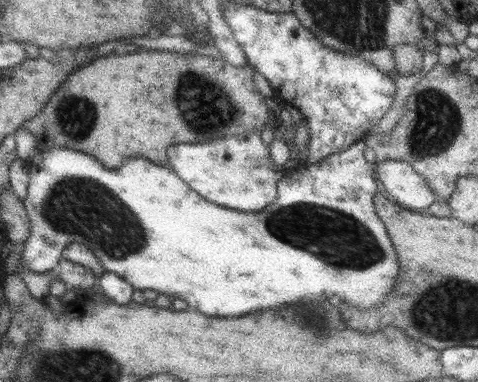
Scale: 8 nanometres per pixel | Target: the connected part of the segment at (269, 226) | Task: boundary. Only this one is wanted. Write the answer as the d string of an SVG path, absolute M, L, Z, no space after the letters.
M364 140L356 141L339 153L332 153L330 156L316 161L313 164L297 164L292 172L287 172L279 178L276 185L276 198L270 203L269 208L263 208L258 212L244 212L226 207L219 207L211 201L203 201L203 197L197 195L188 185L185 185L173 171L155 165L143 157L129 159L117 169L117 173L109 173L99 161L95 161L91 155L75 151L66 147L51 146L47 149L38 149L33 157L25 160L28 169L28 184L26 186L26 196L22 199L27 219L29 220L30 233L22 244L20 264L27 271L43 274L45 271L56 270L62 249L71 242L86 245L93 255L99 260L101 273L111 272L119 275L124 281L129 283L133 290L149 289L163 295L173 295L183 299L189 307L193 307L199 313L205 313L207 317L241 317L251 311L265 311L265 309L279 309L281 305L287 307L291 303L299 301L311 301L311 299L321 299L321 297L337 297L345 301L347 305L355 305L355 309L371 309L375 305L381 305L383 299L395 285L399 265L398 257L394 250L392 241L387 235L384 223L376 214L372 197L377 194L377 184L374 175L374 166L363 158L363 149L366 147Z

